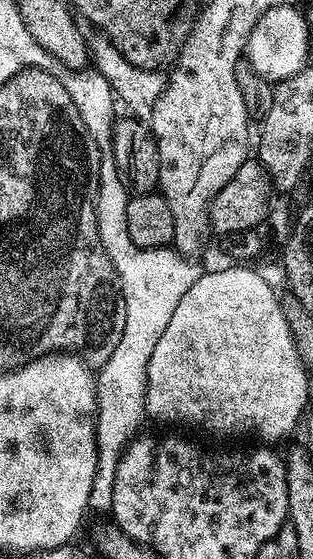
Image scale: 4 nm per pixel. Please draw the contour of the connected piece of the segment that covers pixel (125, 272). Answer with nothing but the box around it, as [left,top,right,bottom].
[89,145,203,510]

